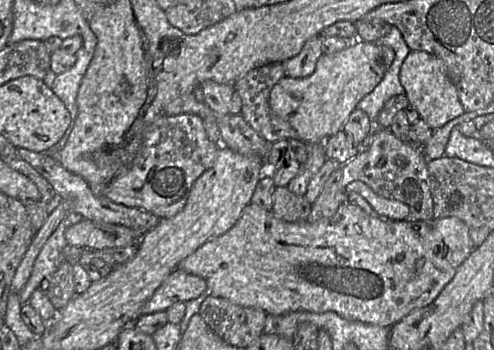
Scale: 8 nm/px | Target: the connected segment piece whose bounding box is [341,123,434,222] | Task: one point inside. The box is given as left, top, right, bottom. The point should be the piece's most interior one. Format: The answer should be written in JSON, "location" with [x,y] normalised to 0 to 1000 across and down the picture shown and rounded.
{"location":[802,486]}

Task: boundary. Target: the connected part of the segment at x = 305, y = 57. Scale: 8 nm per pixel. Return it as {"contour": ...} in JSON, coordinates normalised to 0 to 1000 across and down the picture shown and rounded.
{"contour":[[[648,97],[632,106],[599,160],[577,171],[573,177],[577,220],[617,223],[628,217],[638,203],[644,169],[654,157],[654,111],[656,106]]]}

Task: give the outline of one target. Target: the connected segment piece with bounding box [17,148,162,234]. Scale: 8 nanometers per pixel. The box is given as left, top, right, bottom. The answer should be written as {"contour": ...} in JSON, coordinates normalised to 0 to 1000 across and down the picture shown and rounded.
{"contour":[[[34,423],[34,437],[45,457],[59,466],[103,526],[109,546],[138,583],[142,606],[158,611],[170,626],[255,646],[289,669],[318,649],[328,629],[291,600],[231,580],[211,554],[192,557],[170,509],[132,483],[107,446],[47,423]]]}

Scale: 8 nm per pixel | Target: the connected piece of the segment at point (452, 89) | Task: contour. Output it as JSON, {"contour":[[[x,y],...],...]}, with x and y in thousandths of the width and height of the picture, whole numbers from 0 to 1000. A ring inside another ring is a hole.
{"contour":[[[832,146],[814,180],[808,226],[830,303],[877,371],[941,323],[925,251],[909,220],[899,177],[885,160],[854,146]]]}

